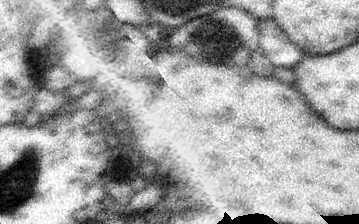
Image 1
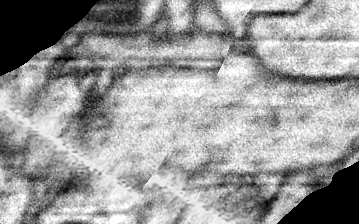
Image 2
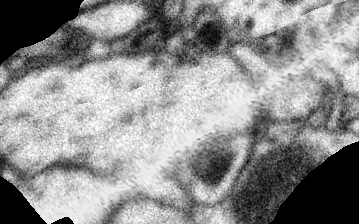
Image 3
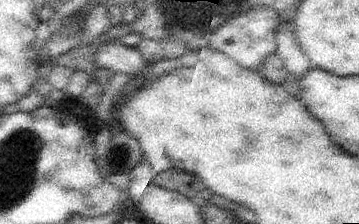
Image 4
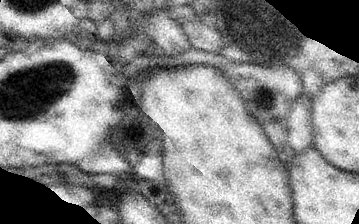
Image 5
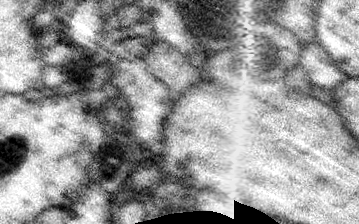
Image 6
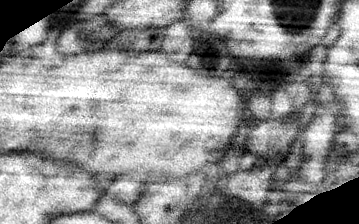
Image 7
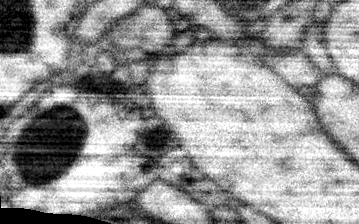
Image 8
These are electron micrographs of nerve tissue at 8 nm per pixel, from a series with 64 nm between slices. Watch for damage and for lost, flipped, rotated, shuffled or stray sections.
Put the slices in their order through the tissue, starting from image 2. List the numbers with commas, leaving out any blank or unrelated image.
2, 8, 7, 4, 5, 3, 1, 6

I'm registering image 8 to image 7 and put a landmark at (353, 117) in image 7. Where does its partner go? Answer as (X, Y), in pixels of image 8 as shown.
(70, 5)

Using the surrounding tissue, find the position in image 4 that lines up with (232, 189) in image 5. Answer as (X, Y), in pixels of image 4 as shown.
(268, 146)

